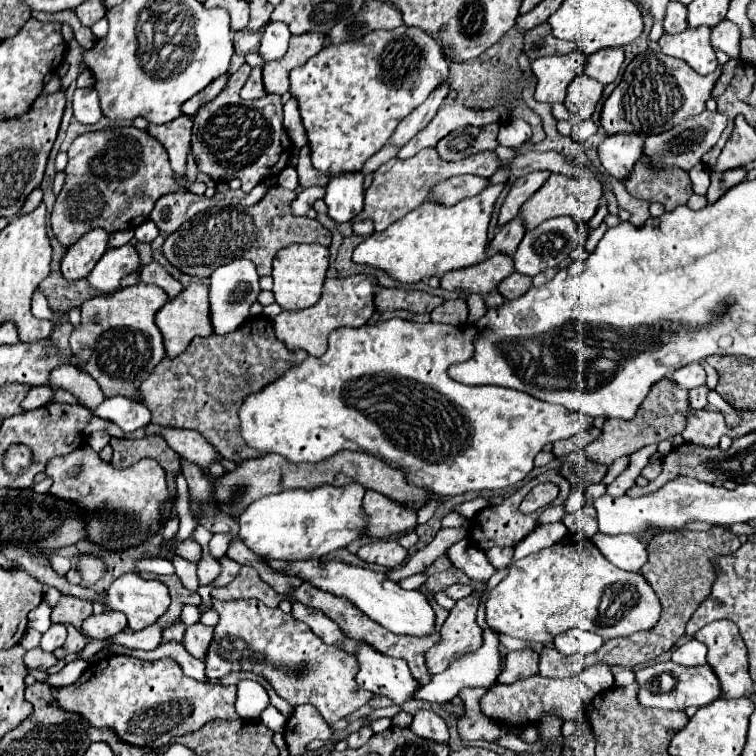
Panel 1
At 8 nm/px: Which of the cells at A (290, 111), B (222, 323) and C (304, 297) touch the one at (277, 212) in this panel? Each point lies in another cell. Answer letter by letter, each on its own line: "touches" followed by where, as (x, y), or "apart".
A: apart
B: touches (235, 259)
C: touches (291, 245)

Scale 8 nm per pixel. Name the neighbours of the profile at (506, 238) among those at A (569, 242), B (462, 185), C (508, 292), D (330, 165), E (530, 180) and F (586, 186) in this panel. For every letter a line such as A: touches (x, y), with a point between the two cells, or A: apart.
A: touches (518, 244)
B: apart
C: apart
D: apart
E: touches (510, 221)
F: touches (522, 222)

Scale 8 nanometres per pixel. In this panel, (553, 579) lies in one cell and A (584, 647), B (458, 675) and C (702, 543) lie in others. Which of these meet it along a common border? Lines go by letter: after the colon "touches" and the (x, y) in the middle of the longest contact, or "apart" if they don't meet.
A: touches (580, 629)
B: touches (494, 630)
C: touches (659, 615)

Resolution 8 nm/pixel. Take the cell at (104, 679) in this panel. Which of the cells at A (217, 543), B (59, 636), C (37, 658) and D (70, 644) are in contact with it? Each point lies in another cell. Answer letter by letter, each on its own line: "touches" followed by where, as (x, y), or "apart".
A: apart
B: apart
C: apart
D: apart

